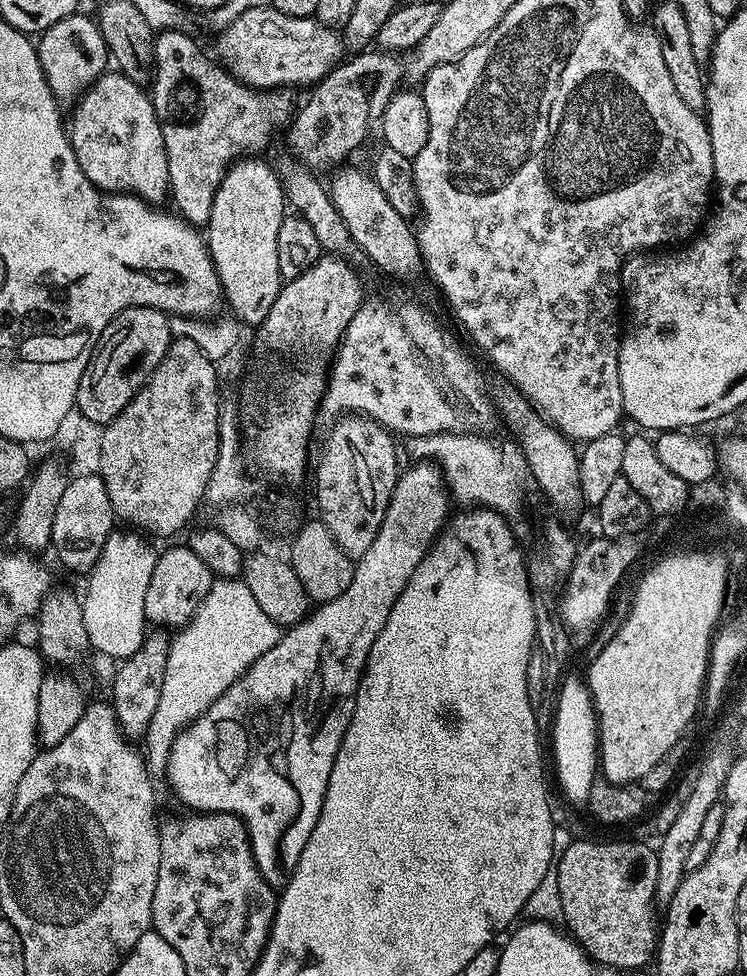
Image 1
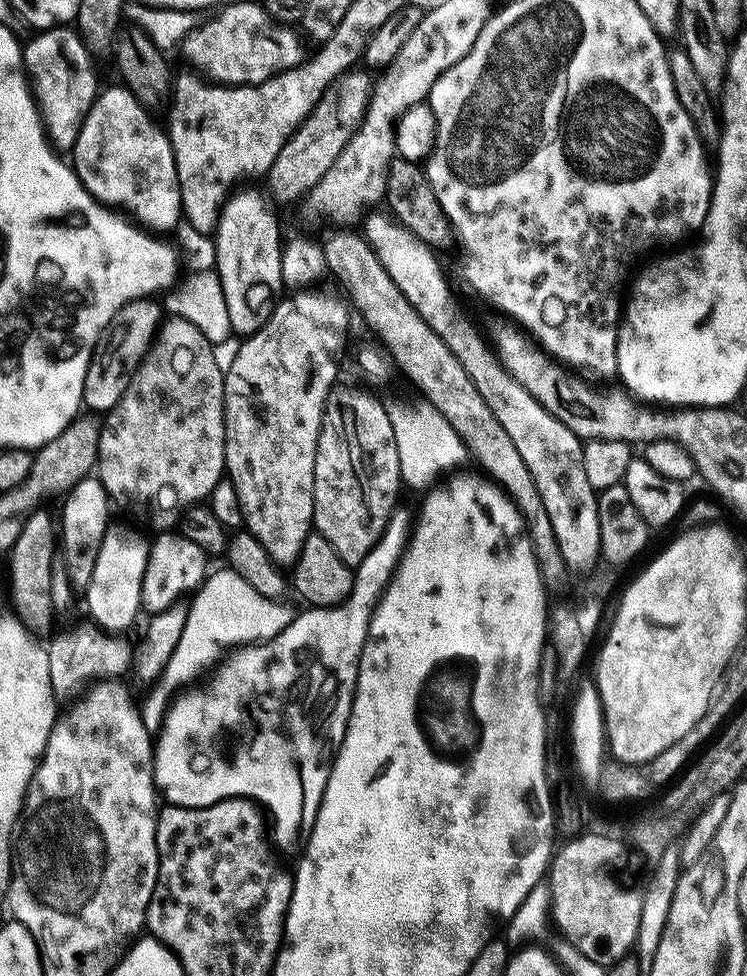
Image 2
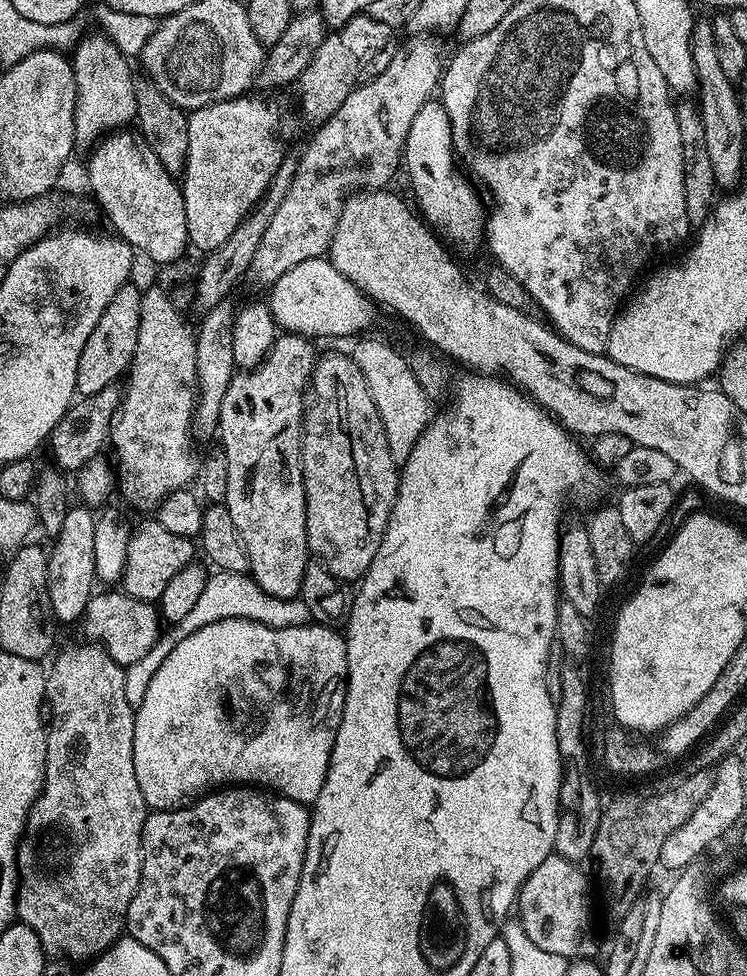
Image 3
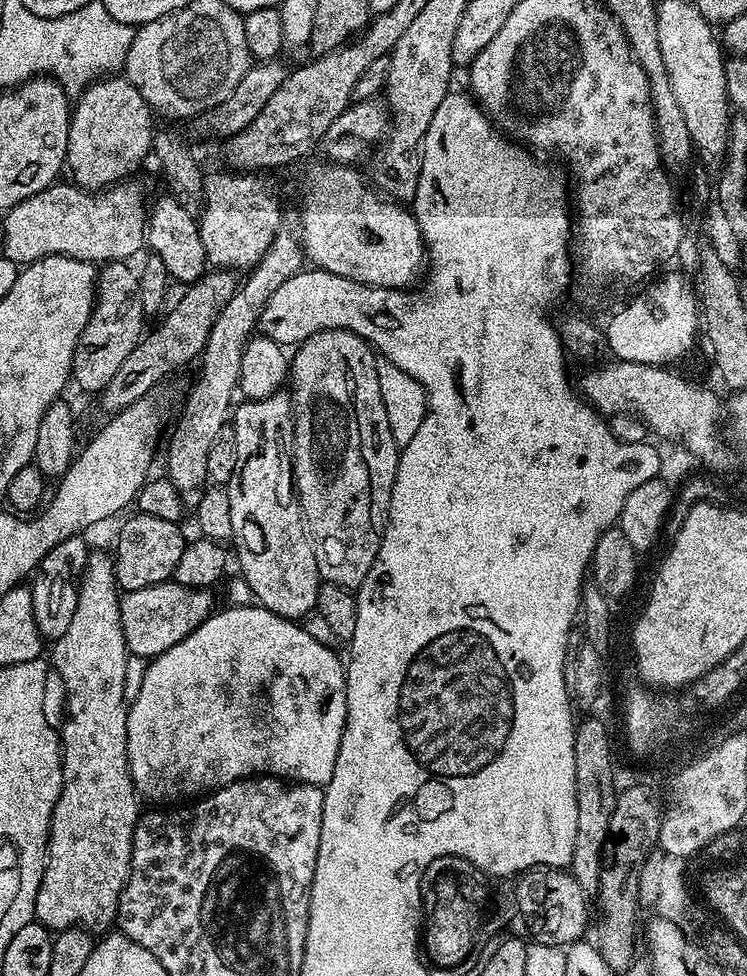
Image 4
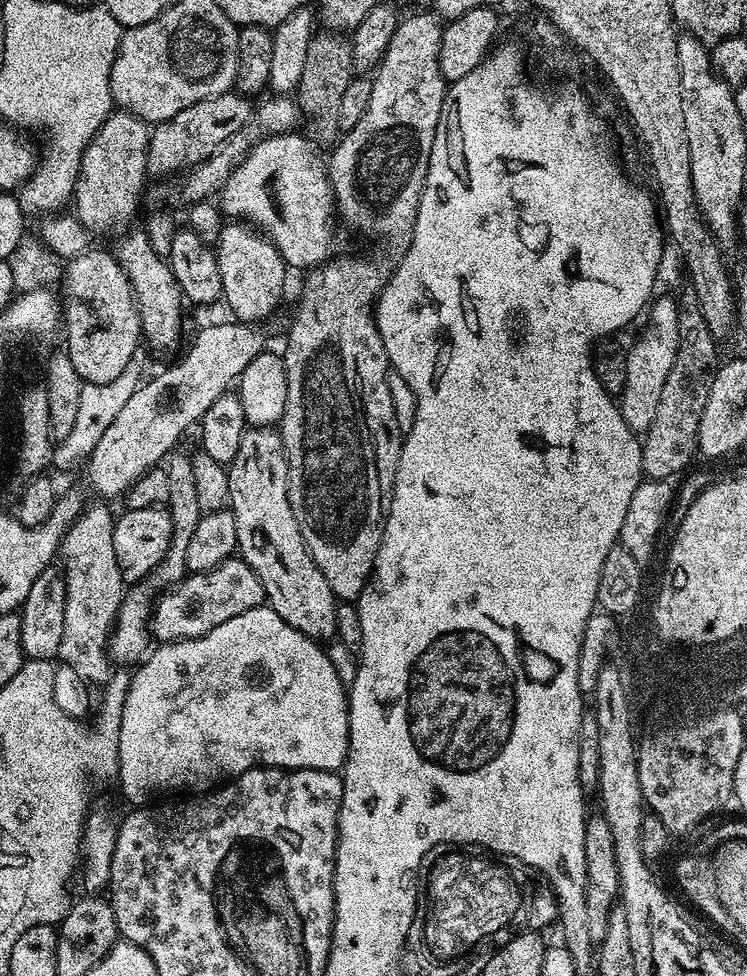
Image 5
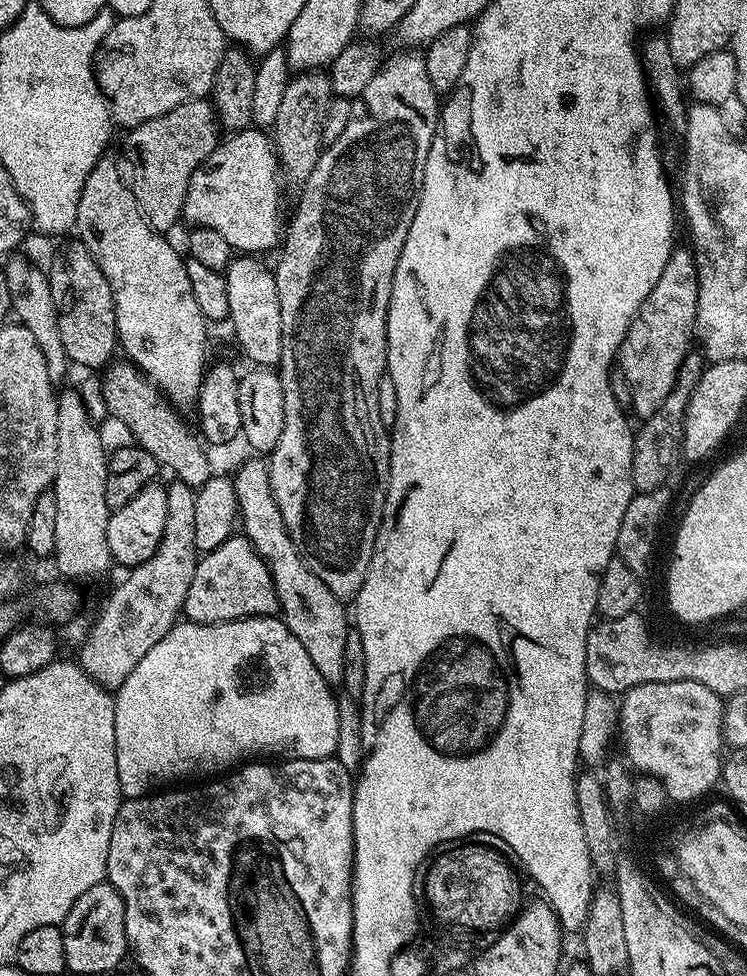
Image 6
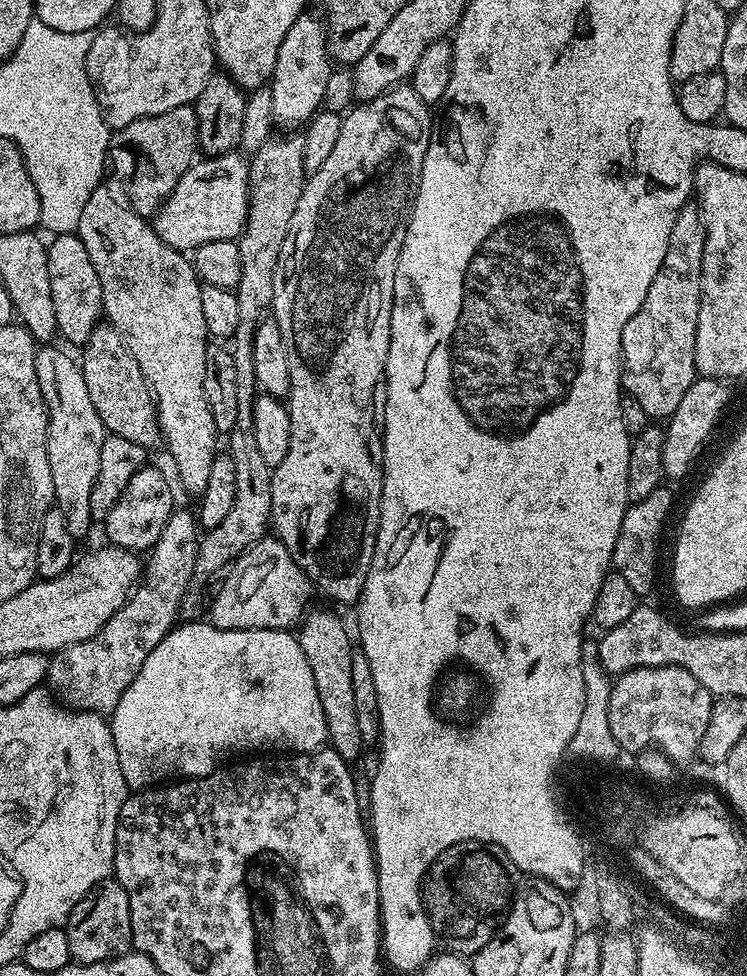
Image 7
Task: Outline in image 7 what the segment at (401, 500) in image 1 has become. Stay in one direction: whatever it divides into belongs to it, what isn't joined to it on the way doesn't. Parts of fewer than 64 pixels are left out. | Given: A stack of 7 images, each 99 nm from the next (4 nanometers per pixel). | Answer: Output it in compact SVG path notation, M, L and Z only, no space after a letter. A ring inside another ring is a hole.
M210 622L204 624L184 624L173 627L172 631L150 650L146 662L142 662L142 670L126 686L118 706L110 714L114 746L118 750L118 766L122 766L122 778L129 790L143 790L159 785L169 778L195 778L208 776L225 762L231 761L239 752L244 754L264 754L267 748L276 748L280 754L297 752L315 752L325 747L328 738L326 714L322 714L322 702L318 698L318 686L314 686L314 673L310 671L310 662L306 662L306 654L302 654L299 639L291 631L279 628L239 628L238 630L222 630Z

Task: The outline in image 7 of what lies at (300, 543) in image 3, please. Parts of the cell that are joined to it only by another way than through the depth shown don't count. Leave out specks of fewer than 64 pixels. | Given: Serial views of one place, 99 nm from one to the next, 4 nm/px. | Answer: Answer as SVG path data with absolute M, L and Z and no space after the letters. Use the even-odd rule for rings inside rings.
M313 607L298 625L298 639L310 671L314 673L314 686L318 686L318 698L322 702L322 714L326 714L327 743L340 757L355 762L360 751L366 748L358 730L358 714L354 714L354 685L350 667L350 654L354 640L348 637L348 628L332 612Z

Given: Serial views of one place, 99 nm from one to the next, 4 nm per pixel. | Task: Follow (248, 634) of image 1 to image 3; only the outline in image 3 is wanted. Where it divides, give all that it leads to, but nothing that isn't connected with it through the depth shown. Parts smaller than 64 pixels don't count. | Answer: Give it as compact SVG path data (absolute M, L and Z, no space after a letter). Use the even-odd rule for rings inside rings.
M213 571L206 582L206 590L202 590L201 597L198 598L198 606L186 614L186 618L175 621L172 628L163 633L152 649L143 658L138 658L138 662L127 665L124 677L128 687L128 700L133 706L139 706L142 698L146 698L146 688L150 686L150 680L154 674L158 674L158 668L166 662L170 650L182 638L202 630L202 626L210 626L210 622L222 622L226 618L246 618L247 620L257 620L259 624L265 624L271 628L293 628L302 626L312 620L310 606L302 598L287 600L286 598L276 598L274 594L268 594L258 586L258 582L252 579L248 572L221 572Z

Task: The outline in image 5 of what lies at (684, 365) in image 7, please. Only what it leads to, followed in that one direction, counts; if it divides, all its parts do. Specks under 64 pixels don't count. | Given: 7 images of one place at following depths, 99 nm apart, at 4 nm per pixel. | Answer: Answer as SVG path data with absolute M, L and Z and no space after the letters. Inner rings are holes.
M657 295L647 309L648 325L644 333L627 349L626 384L623 392L618 396L620 413L630 426L630 430L643 434L650 430L650 424L657 413L658 400L662 395L662 388L669 377L670 368L674 365L674 358L678 351L678 312L679 306L672 296Z

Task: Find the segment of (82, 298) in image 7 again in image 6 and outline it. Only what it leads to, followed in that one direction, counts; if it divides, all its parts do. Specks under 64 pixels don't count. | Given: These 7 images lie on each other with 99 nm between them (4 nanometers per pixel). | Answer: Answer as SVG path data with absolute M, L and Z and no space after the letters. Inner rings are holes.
M79 242L62 245L53 254L52 265L47 265L46 271L54 310L58 310L62 346L66 346L69 361L84 368L103 369L118 352L114 294L110 290L110 282L106 282L106 274L102 274L98 262L94 262L90 250Z

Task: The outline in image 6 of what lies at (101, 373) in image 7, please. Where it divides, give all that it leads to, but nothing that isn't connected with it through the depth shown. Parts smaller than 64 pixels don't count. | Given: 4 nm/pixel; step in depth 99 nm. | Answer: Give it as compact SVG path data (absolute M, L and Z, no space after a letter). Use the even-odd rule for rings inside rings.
M120 358L103 369L104 404L116 420L128 427L135 443L144 448L165 469L169 468L173 477L179 478L193 490L203 486L214 474L214 468L204 453L205 445L195 431L190 432L176 417L176 411L159 391L146 379L143 372L127 359Z

